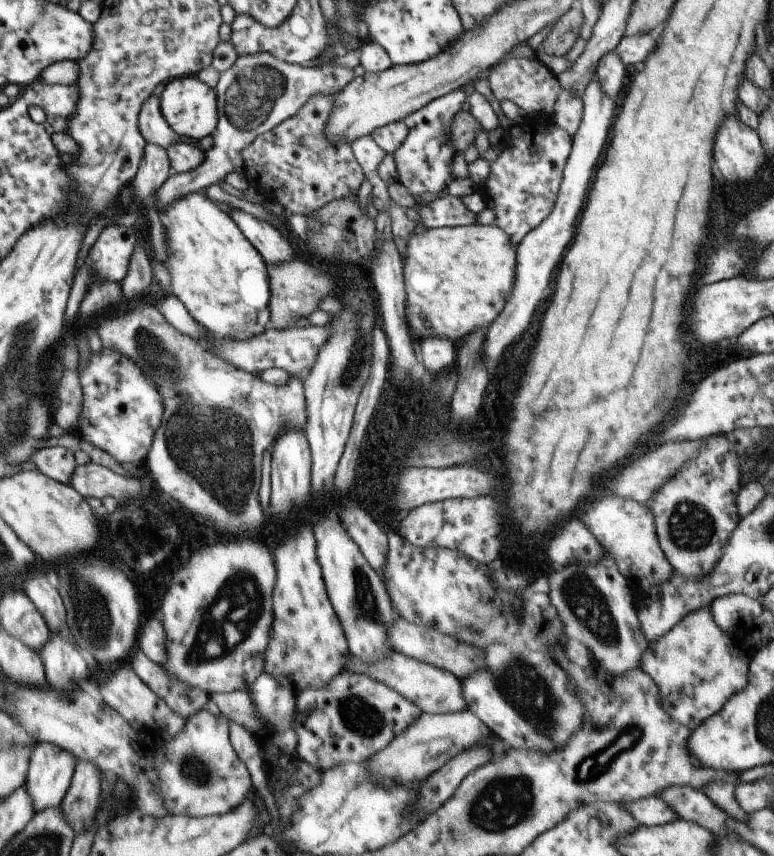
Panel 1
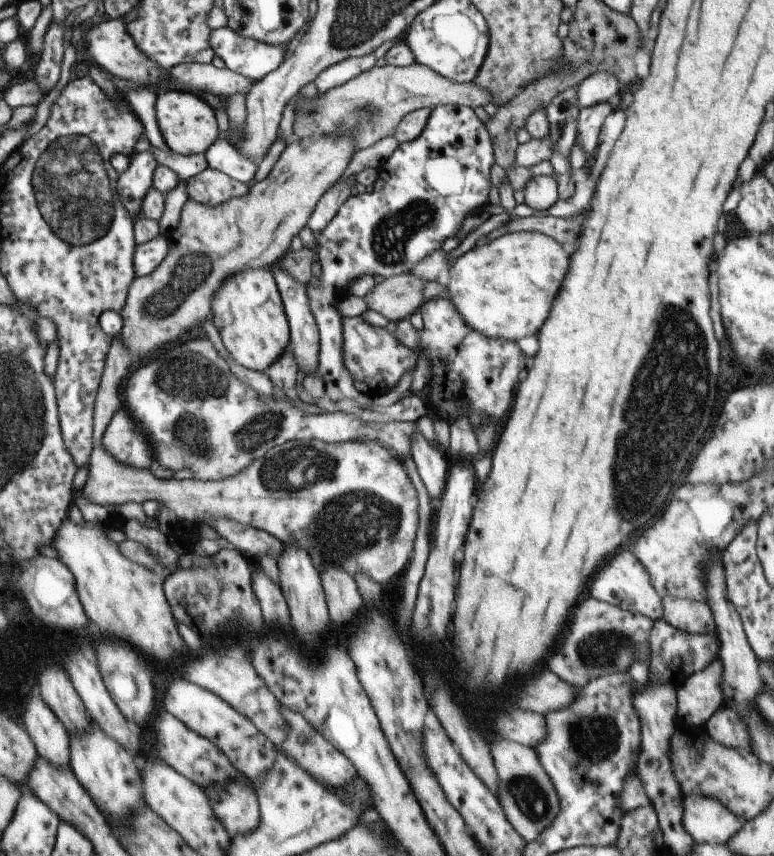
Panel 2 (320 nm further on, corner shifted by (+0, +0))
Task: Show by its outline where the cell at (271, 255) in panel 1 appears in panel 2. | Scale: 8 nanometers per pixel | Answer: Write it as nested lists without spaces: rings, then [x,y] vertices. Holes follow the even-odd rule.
[[[277,264],[270,267],[276,287],[284,308],[284,313],[290,330],[290,339],[287,348],[293,355],[298,370],[303,374],[310,375],[318,368],[318,344],[317,329],[308,307],[305,285],[295,282],[288,274],[285,274]]]

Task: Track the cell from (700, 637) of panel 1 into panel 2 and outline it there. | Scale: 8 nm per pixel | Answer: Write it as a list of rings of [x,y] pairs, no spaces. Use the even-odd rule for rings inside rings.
[[[664,596],[662,619],[673,628],[689,634],[709,635],[715,630],[709,605],[689,599]]]

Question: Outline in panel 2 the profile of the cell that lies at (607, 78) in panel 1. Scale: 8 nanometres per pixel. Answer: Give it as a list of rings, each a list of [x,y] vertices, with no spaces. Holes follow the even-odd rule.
[[[597,102],[593,106],[579,109],[574,143],[581,148],[584,155],[591,154],[597,148],[601,125],[610,112],[612,108],[608,102]]]

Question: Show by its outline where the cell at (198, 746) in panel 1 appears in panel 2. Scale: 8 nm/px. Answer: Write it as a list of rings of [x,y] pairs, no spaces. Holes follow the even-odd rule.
[[[227,784],[225,788],[207,787],[205,790],[215,818],[229,830],[232,838],[235,834],[245,834],[255,830],[259,824],[259,812],[255,794],[241,784]]]

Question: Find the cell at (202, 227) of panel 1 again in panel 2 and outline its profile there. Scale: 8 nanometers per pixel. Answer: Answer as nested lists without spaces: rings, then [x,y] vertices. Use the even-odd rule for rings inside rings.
[[[269,268],[245,270],[225,279],[213,293],[212,323],[235,364],[263,372],[288,346],[290,330]]]

